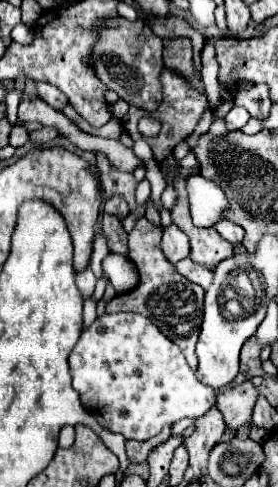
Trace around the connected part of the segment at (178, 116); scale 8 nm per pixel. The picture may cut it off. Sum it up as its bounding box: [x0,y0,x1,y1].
[121,68,207,162]

